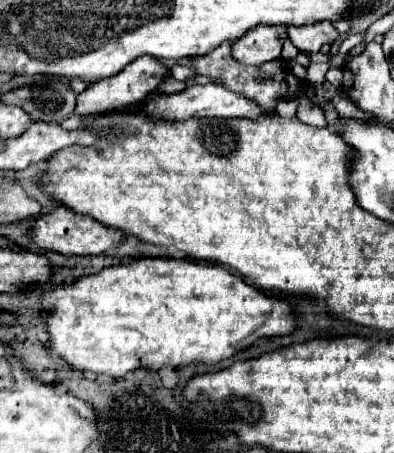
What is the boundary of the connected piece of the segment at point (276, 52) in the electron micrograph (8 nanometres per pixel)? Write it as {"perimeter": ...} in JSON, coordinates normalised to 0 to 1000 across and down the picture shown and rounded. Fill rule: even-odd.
{"perimeter":[[[645,60],[589,99],[589,126],[619,143],[665,143],[675,135],[695,135],[711,126],[721,86],[721,60]]]}

